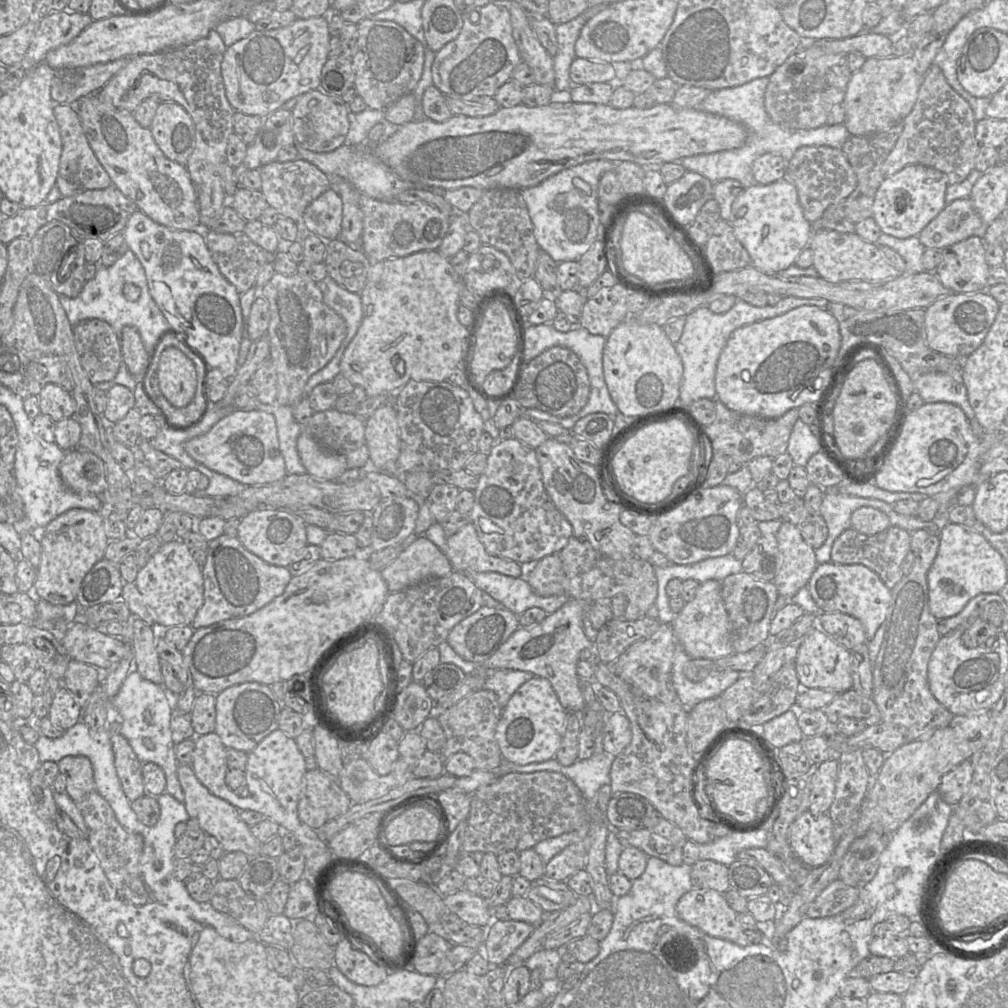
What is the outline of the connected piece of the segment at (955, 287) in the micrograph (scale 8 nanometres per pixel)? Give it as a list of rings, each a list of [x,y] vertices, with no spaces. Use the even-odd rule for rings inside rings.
[[[972,235],[942,249],[943,259],[935,274],[954,293],[972,294],[987,290],[989,265],[985,259],[985,243]]]

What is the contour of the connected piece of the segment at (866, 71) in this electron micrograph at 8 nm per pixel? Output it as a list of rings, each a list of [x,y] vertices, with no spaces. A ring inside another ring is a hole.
[[[912,54],[867,58],[860,70],[853,72],[842,105],[844,125],[851,135],[866,136],[891,129],[903,123],[912,111],[924,77],[916,70]]]

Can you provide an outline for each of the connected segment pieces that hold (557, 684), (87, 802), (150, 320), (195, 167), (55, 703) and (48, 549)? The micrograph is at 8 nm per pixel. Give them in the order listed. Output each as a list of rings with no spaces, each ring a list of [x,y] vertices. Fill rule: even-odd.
[[[569,599],[561,608],[548,614],[540,623],[519,627],[491,657],[479,665],[493,670],[521,670],[546,678],[551,683],[565,710],[583,713],[585,700],[580,689],[581,678],[576,671],[580,651],[590,650],[591,657],[587,661],[594,664],[600,663],[595,642],[591,642],[583,631],[583,619],[588,617],[588,606],[591,603],[594,602]]]
[[[66,756],[57,762],[60,774],[66,778],[66,793],[80,810],[88,828],[87,840],[100,861],[100,865],[120,899],[135,906],[145,905],[149,894],[140,871],[144,840],[140,834],[127,831],[116,819],[109,803],[99,794],[94,771],[86,756]]]
[[[128,249],[128,251],[110,267],[104,267],[100,262],[93,264],[97,266],[96,275],[92,280],[85,283],[81,293],[77,297],[69,298],[65,295],[59,295],[60,304],[63,307],[71,326],[73,327],[86,319],[104,320],[113,328],[120,338],[120,345],[123,328],[126,326],[134,327],[141,337],[145,350],[151,355],[155,351],[158,336],[170,325],[150,295],[145,271],[140,261],[134,253]],[[126,283],[132,283],[141,289],[140,297],[137,301],[131,302],[125,299],[122,291]]]
[[[211,30],[206,37],[186,46],[155,54],[137,55],[132,57],[128,63],[96,93],[102,102],[111,105],[114,109],[129,113],[133,113],[138,105],[150,96],[157,96],[160,102],[174,101],[188,112],[195,127],[195,146],[185,167],[196,188],[200,223],[202,226],[200,230],[203,233],[211,231],[208,229],[208,225],[211,224],[211,218],[219,216],[220,210],[228,201],[221,185],[220,165],[223,162],[227,162],[226,149],[228,138],[234,132],[233,114],[235,110],[226,97],[221,74],[221,62],[226,49],[227,47],[220,35],[216,30]]]
[[[63,685],[54,696],[48,718],[53,725],[63,730],[71,728],[82,719],[82,708]]]
[[[73,508],[52,520],[38,536],[42,552],[34,582],[35,589],[41,599],[53,605],[68,605],[76,600],[87,573],[104,558],[110,540],[104,531],[103,515]]]

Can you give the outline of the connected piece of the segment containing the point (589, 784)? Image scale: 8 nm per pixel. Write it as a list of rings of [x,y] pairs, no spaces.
[[[606,752],[601,754],[594,753],[588,759],[577,759],[570,766],[561,765],[556,758],[526,765],[518,765],[502,758],[502,763],[497,769],[486,771],[497,772],[498,777],[511,772],[552,771],[561,773],[574,782],[581,791],[586,803],[588,803],[597,795],[601,786],[610,785],[610,769],[614,758],[615,756]]]

